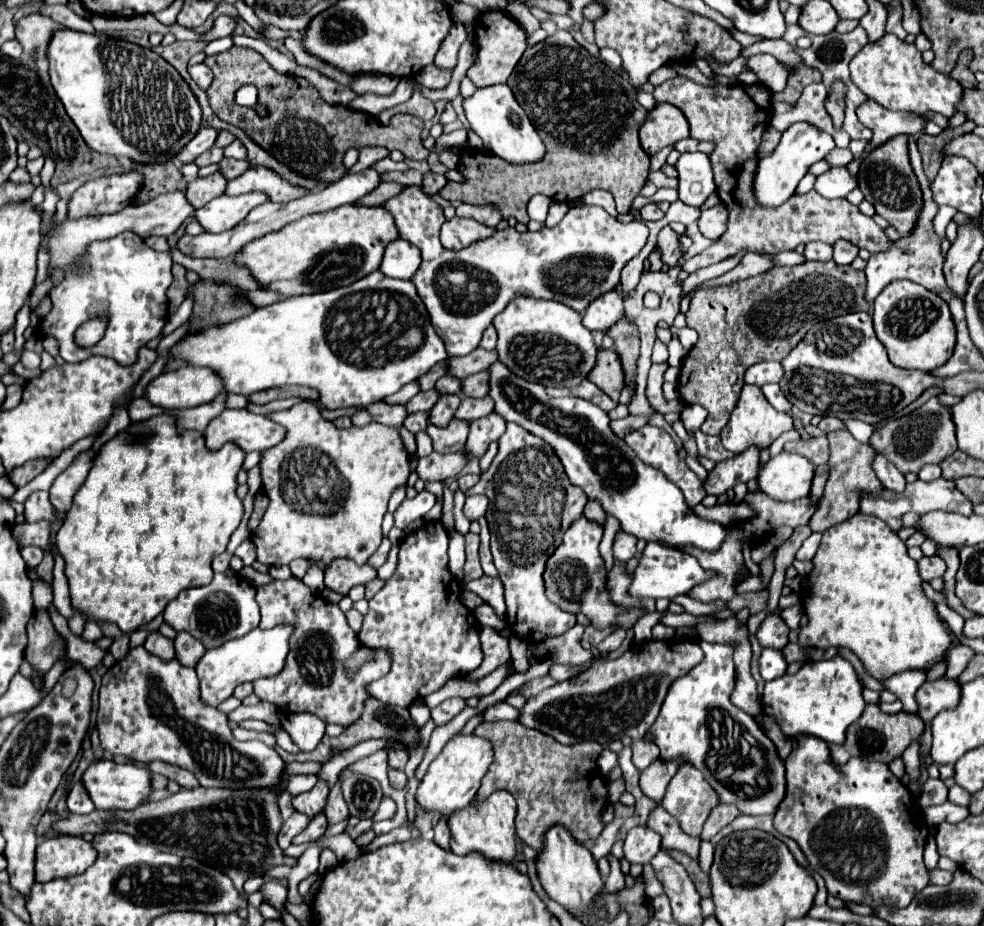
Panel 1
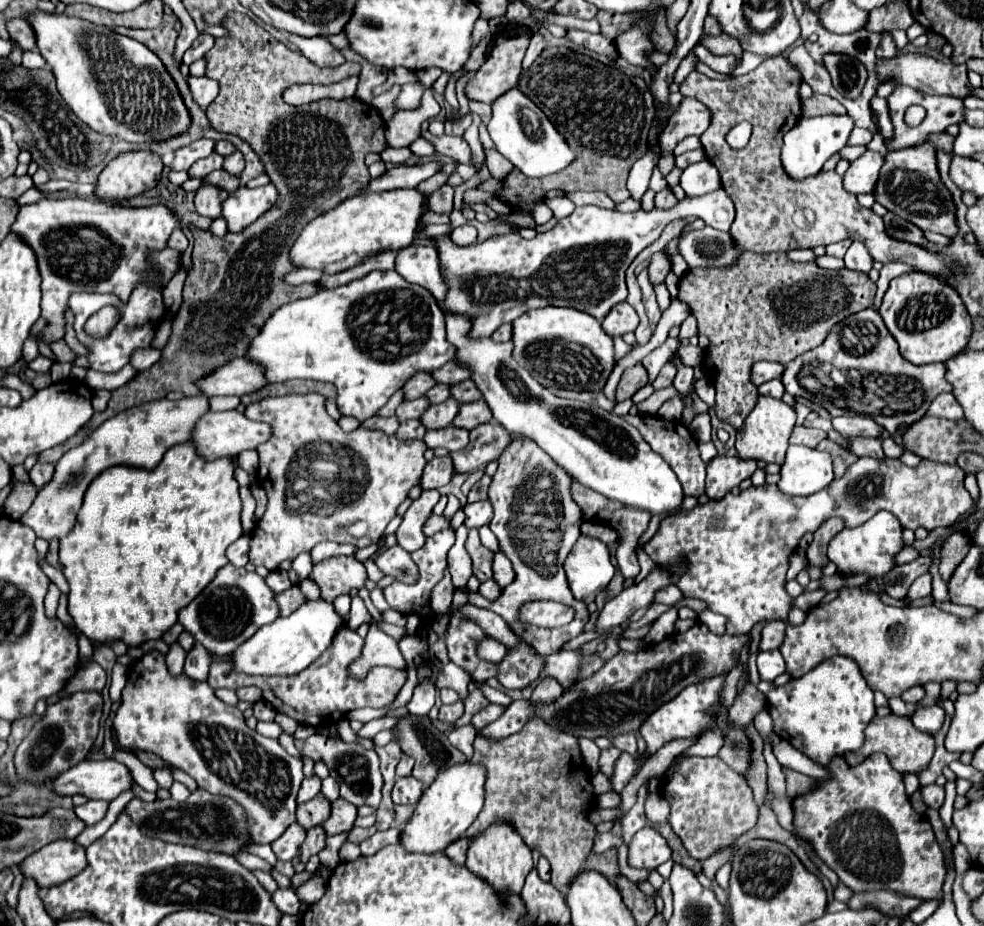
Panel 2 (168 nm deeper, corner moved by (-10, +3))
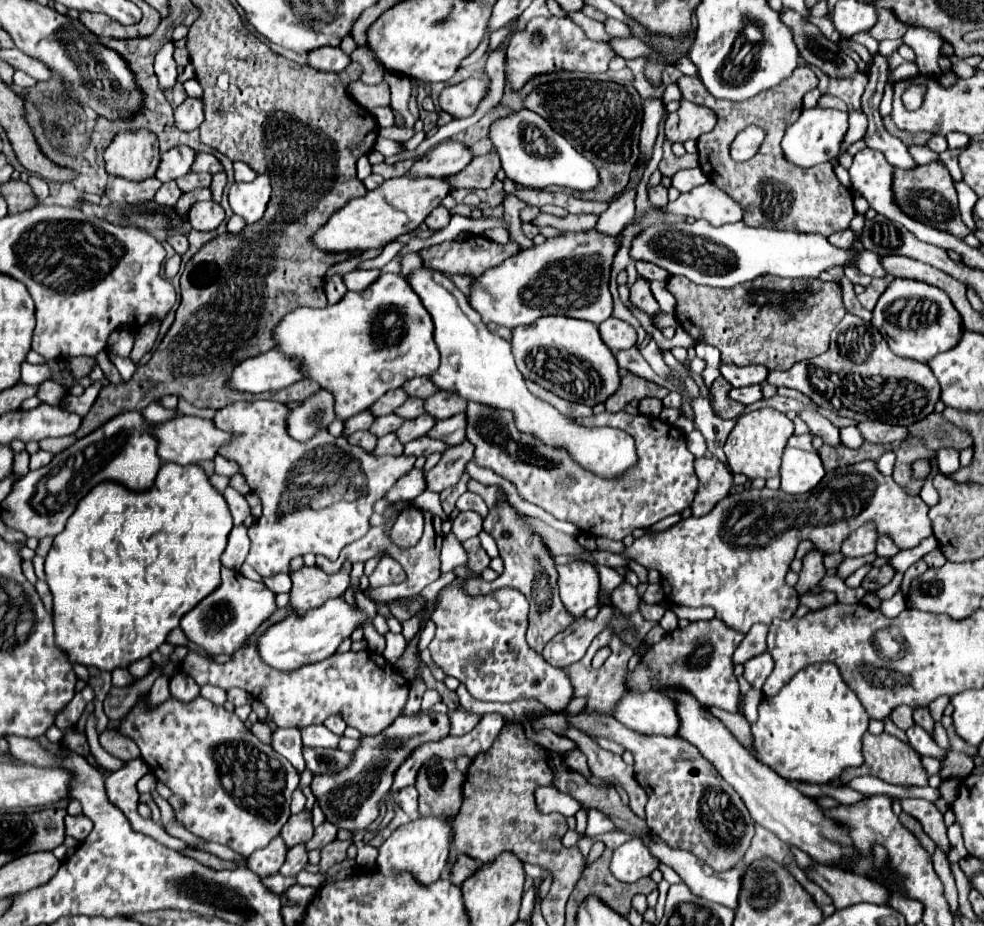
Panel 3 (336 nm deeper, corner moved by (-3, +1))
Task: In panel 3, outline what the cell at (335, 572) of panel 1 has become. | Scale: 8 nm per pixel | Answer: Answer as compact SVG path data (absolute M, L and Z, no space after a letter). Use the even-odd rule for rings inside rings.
M346 561L342 569L334 575L324 573L320 567L302 567L292 571L292 589L290 589L290 607L298 611L308 611L308 607L320 607L328 599L336 599L344 595L350 587L350 569L352 565Z

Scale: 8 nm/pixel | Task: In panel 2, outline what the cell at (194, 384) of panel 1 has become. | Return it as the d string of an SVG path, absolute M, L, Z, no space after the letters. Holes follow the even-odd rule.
M237 357L205 377L201 381L201 391L211 397L211 395L245 395L259 391L267 385L265 381L265 371L255 363L249 361L249 357Z

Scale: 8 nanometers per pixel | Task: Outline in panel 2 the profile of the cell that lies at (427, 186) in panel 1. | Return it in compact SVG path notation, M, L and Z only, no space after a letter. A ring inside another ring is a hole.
M443 185L439 191L429 195L429 209L435 213L451 213L453 211L453 187Z

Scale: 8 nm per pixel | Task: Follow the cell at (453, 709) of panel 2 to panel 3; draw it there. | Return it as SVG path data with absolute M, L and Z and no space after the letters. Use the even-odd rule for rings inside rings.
M428 711L422 715L398 717L386 731L374 737L362 737L360 749L354 753L354 763L342 775L314 775L310 787L314 797L320 801L320 807L326 813L326 821L334 823L340 829L360 831L370 827L378 817L378 807L384 795L392 787L394 771L400 767L402 759L410 755L412 749L426 741L444 739L450 731L450 717L448 713Z

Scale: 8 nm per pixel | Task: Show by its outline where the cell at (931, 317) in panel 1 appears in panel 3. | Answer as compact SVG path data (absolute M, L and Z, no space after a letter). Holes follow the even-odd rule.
M894 279L878 299L872 315L872 325L882 333L896 355L924 363L934 355L956 347L964 333L962 319L956 307L952 307L950 297L934 285L914 279Z

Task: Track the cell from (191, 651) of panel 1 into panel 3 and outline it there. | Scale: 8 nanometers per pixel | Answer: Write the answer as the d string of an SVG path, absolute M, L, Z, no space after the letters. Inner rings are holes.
M176 671L170 679L170 693L172 693L172 697L176 697L180 701L188 701L188 699L194 699L200 693L200 687L190 675Z

